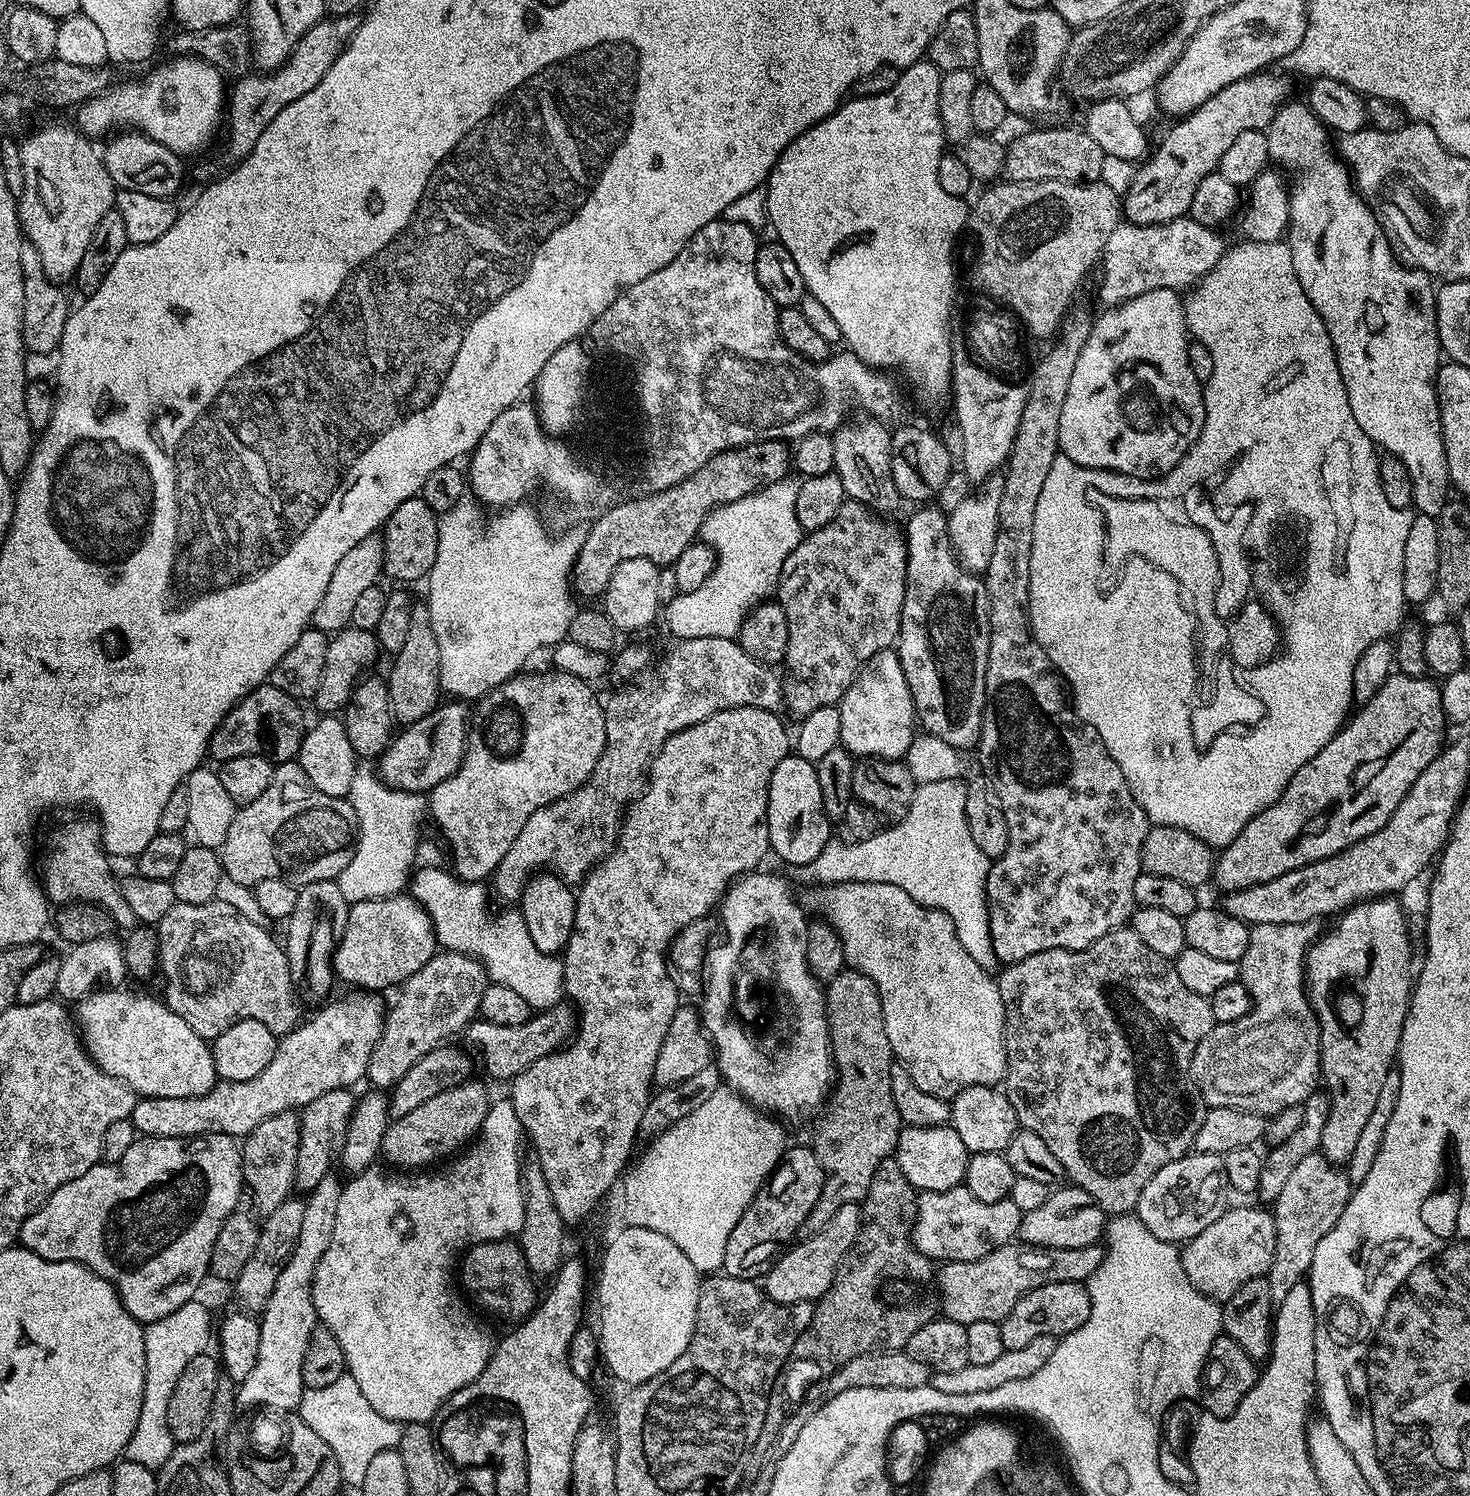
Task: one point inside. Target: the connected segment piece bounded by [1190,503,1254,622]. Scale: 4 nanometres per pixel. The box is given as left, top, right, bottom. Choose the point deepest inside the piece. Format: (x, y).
(1228, 535)

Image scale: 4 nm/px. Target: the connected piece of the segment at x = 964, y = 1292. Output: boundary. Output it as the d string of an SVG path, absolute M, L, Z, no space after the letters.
M1013 1242L970 1262L949 1260L938 1272L943 1319L965 1326L970 1322L1004 1320L1016 1303L1030 1290L1038 1290L1038 1286L1049 1282L1087 1282L1094 1270L1102 1266L1105 1251L1100 1242L1081 1248L1034 1248L1031 1244Z

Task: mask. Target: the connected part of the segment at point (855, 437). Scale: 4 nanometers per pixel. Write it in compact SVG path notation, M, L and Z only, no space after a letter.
M863 418L853 428L841 426L831 433L834 442L834 471L842 478L847 499L862 502L874 512L889 514L902 504L898 486L894 486L894 470L890 470L892 434L887 423Z

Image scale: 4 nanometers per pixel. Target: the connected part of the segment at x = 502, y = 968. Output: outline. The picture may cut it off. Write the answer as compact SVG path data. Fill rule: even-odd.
M512 910L505 916L495 915L495 924L488 924L488 962L483 967L487 979L493 984L508 986L524 998L532 1010L552 1008L565 999L564 965L559 959L545 956L530 942L530 930L526 930L519 911Z

